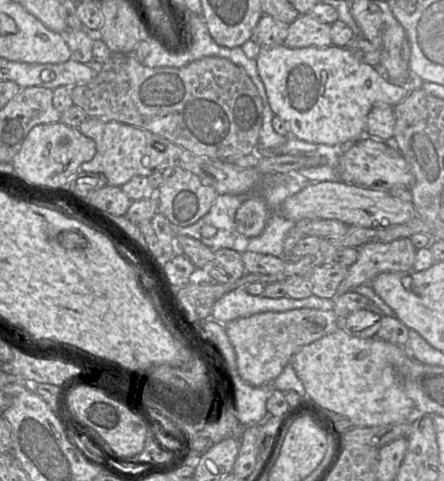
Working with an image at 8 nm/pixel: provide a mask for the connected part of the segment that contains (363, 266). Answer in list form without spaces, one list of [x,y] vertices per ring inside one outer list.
[[[409,238],[391,242],[370,242],[358,248],[357,260],[337,288],[342,295],[363,284],[370,284],[379,274],[412,271],[417,249]]]

